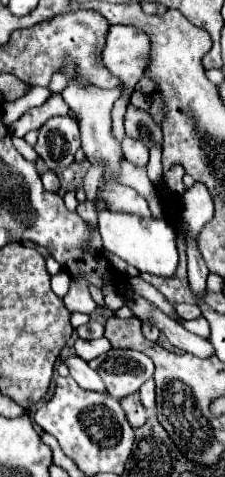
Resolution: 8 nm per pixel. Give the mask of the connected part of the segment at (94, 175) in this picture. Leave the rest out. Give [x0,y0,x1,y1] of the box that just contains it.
[83,165,103,201]

